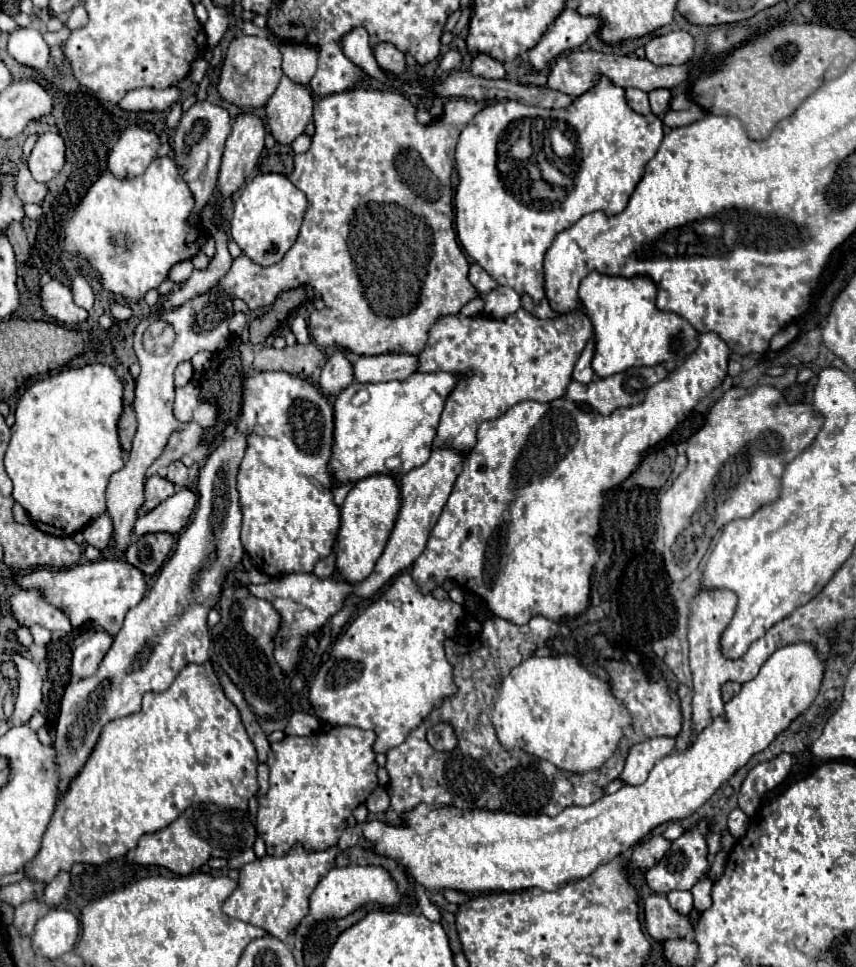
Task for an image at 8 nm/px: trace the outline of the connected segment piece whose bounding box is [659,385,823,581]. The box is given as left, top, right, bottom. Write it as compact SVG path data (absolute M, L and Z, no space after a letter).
M759 385L751 391L729 389L711 409L705 425L689 439L687 467L663 493L659 501L659 519L665 527L663 559L671 581L687 579L703 559L717 531L733 519L751 517L761 505L771 503L779 495L779 481L785 465L799 455L815 439L823 419L815 417L811 405L787 405L781 391Z

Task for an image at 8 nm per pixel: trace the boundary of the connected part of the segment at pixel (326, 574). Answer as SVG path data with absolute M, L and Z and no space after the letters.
M334 551L332 554L327 557L327 559L320 561L316 564L313 573L318 577L318 578L330 578L333 577L335 573L335 561L336 561L336 555Z

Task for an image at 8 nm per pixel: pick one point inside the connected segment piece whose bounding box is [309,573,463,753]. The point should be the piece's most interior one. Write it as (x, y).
(389, 669)

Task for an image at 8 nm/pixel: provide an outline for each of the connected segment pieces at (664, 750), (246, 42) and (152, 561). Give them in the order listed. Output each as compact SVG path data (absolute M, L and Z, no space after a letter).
M653 737L633 745L619 779L627 785L641 785L647 779L649 771L655 767L655 763L667 757L667 753L675 751L675 745L675 737Z
M243 35L243 37L233 39L227 49L227 57L223 61L219 81L217 81L217 93L225 101L237 107L259 109L275 93L281 77L283 77L283 71L281 71L279 45L269 39L255 37L255 35Z
M147 533L137 541L133 539L125 551L125 559L129 565L135 565L143 575L153 577L169 553L173 551L173 535L171 533Z

